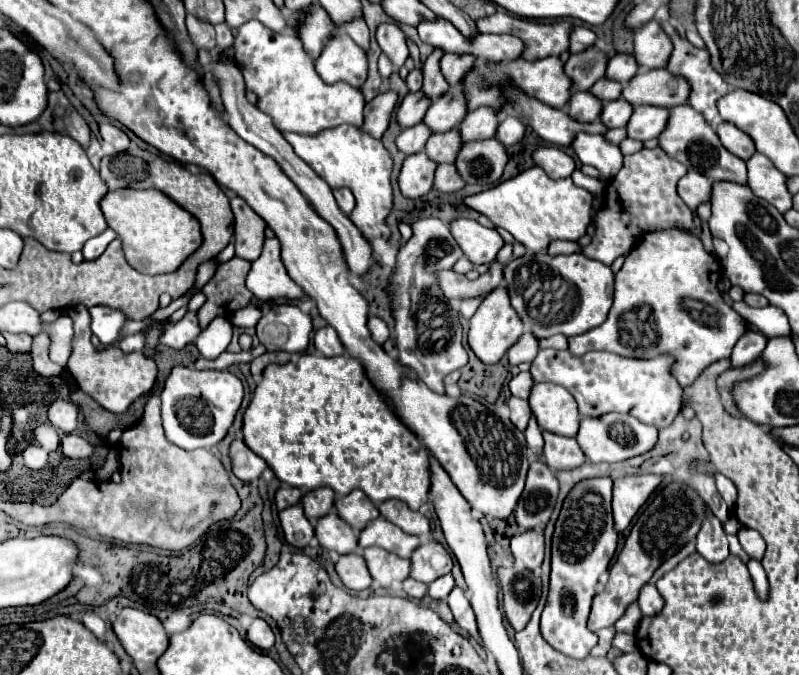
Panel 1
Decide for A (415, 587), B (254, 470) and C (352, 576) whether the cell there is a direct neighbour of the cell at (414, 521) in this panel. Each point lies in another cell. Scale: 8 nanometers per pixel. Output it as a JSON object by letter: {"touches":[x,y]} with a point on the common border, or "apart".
{"A":"apart","B":"apart","C":"apart"}

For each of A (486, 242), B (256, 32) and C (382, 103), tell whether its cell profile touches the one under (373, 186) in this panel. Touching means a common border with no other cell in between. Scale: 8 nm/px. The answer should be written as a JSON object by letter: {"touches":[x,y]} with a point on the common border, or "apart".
{"A":"apart","B":{"touches":[320,130]},"C":{"touches":[367,134]}}

